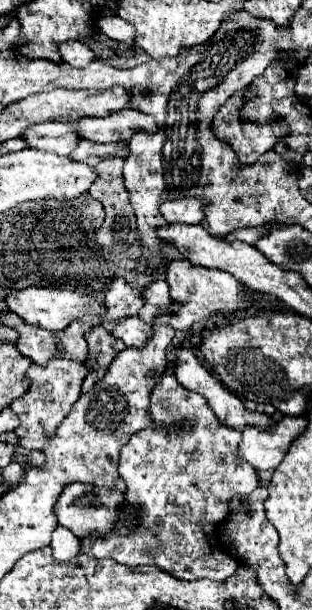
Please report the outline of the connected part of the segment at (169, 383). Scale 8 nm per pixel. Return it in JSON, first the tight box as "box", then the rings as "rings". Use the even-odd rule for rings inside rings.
{"box":[81,330,257,582],"rings":[[[177,330],[169,346],[165,376],[151,394],[149,414],[153,426],[135,432],[121,448],[119,476],[127,484],[127,500],[139,510],[141,526],[129,530],[127,520],[121,518],[121,526],[107,536],[81,540],[81,552],[91,552],[95,558],[113,558],[129,568],[157,566],[177,580],[209,578],[223,582],[239,564],[215,546],[213,532],[227,516],[229,500],[257,488],[257,474],[237,454],[241,432],[221,424],[207,400],[183,388],[171,374],[175,366],[173,352],[181,348],[187,336],[189,330]],[[169,426],[177,426],[179,432],[167,432]]]}

